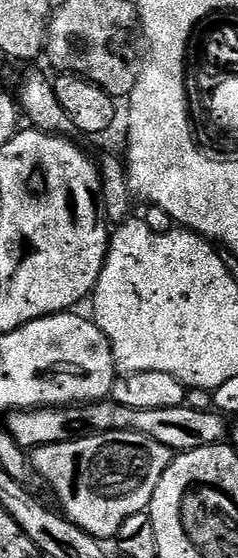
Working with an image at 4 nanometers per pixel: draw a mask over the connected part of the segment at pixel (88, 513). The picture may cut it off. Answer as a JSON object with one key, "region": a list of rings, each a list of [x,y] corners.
{"region":[[[122,430],[121,432],[105,432],[94,434],[81,440],[73,440],[65,444],[49,444],[37,448],[29,458],[29,466],[51,485],[57,501],[63,505],[65,517],[98,540],[114,539],[118,535],[121,524],[129,520],[129,516],[144,513],[150,507],[151,497],[161,480],[161,476],[169,468],[173,451],[165,448],[165,444],[157,444],[149,440],[149,436],[141,436],[141,432]]]}

